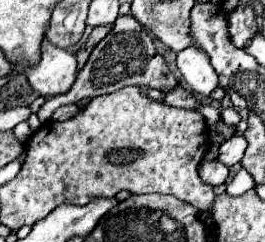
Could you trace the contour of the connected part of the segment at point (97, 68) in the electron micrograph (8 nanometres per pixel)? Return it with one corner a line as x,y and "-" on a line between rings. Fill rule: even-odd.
116,18
112,30
94,46
88,62
78,72
78,78
76,78
72,90
68,94
48,99
36,115
43,124
61,106
76,104
84,98
96,98
102,94
110,94
112,90
120,90
124,86
148,86
148,88
156,88
160,92
170,92
180,84
178,84
178,78
172,74
172,70
168,70
168,64
164,62
164,58
154,50
150,34
142,32
140,24
138,24
138,28
134,28
134,22
118,22
118,18

